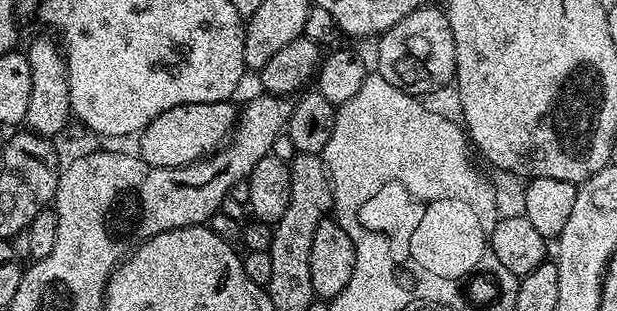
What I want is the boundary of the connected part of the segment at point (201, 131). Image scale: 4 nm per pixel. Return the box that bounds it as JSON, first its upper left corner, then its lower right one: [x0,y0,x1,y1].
[137,102,237,168]

